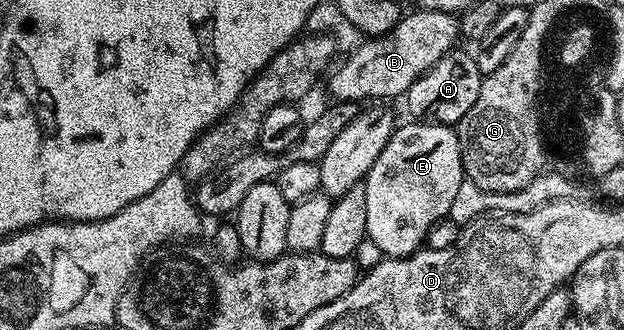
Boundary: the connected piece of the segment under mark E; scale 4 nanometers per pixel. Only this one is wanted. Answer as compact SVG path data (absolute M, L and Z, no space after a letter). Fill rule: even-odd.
M414 120L409 123L411 126L399 125L394 131L394 135L388 140L388 144L384 148L384 152L380 152L380 156L376 156L376 164L372 164L372 168L366 173L364 185L366 187L366 195L368 196L368 224L366 225L366 237L375 242L383 256L387 258L406 258L416 251L425 243L426 234L430 231L430 227L443 221L449 215L452 208L452 200L456 200L456 192L460 192L460 184L464 181L462 172L462 157L460 156L460 144L458 143L457 133L449 125L435 124L429 120Z

